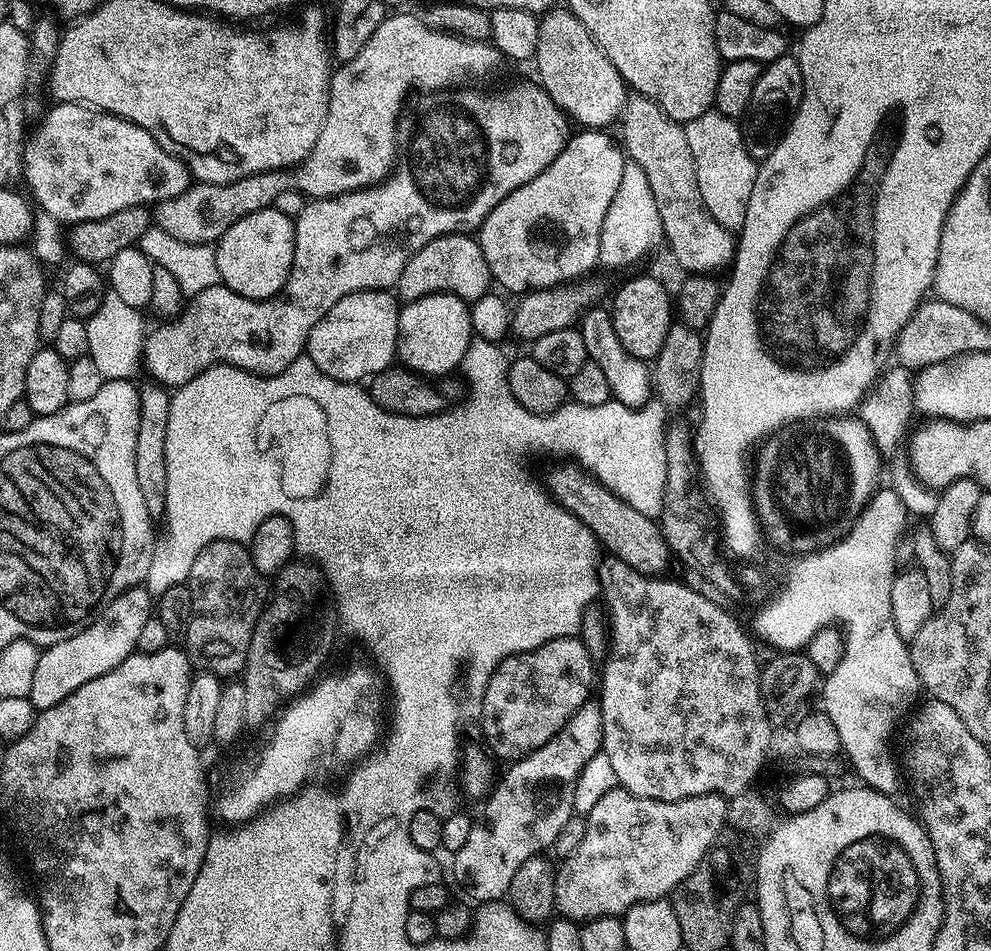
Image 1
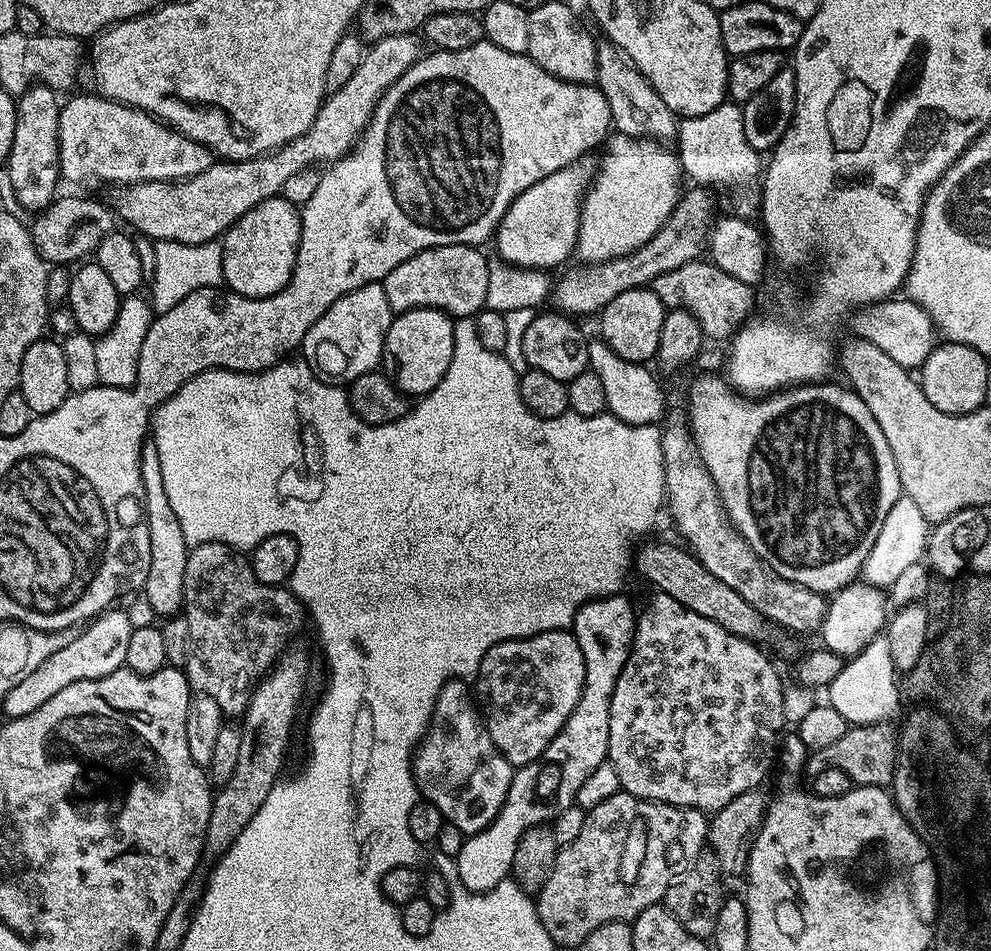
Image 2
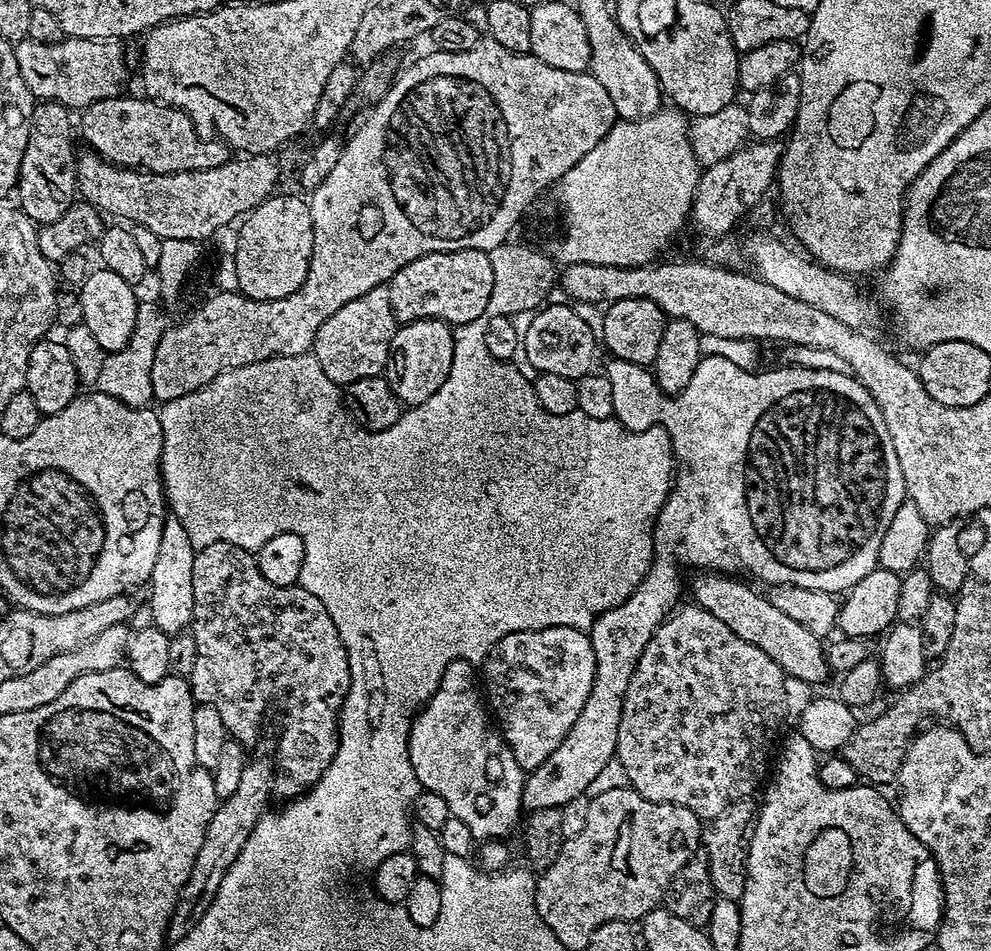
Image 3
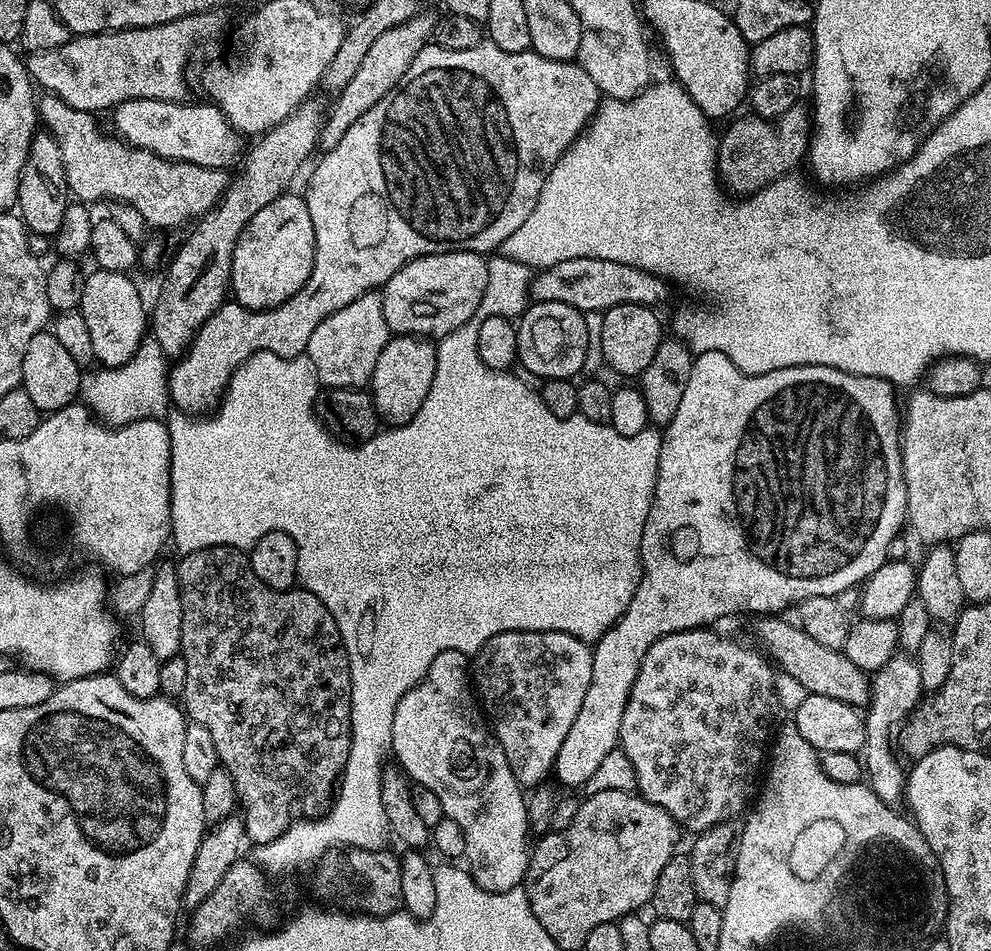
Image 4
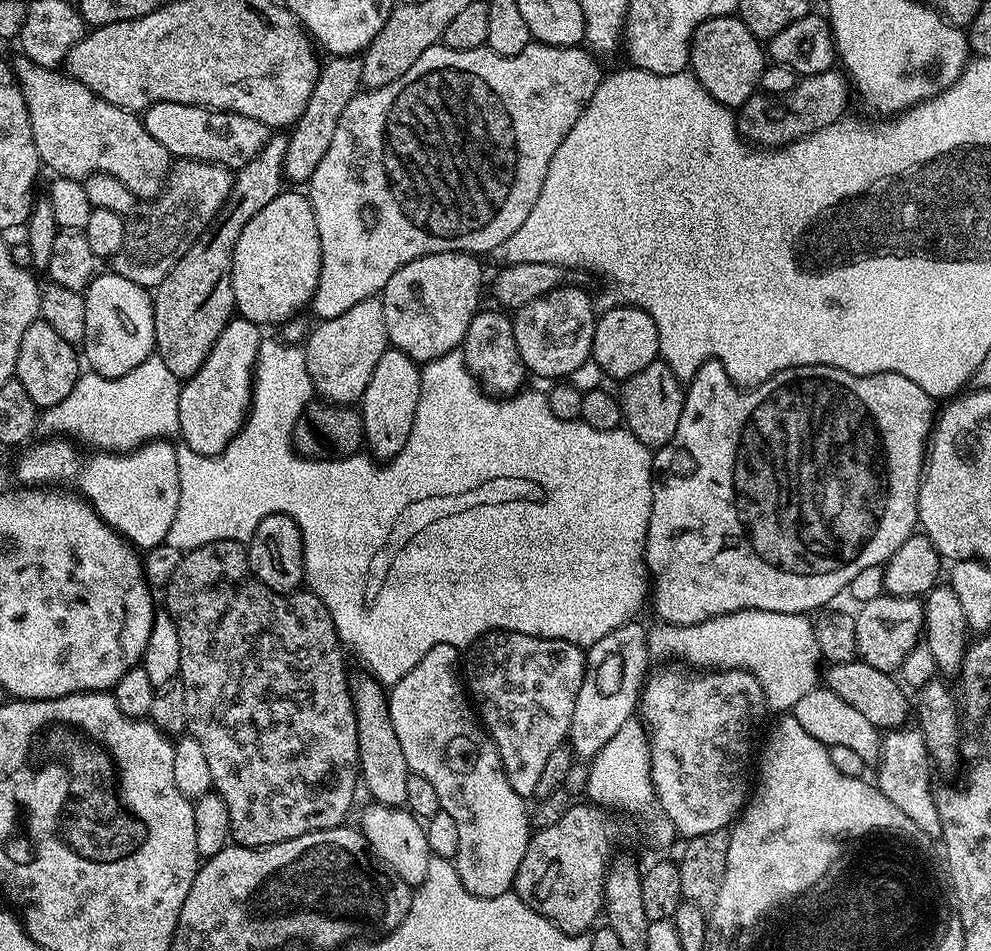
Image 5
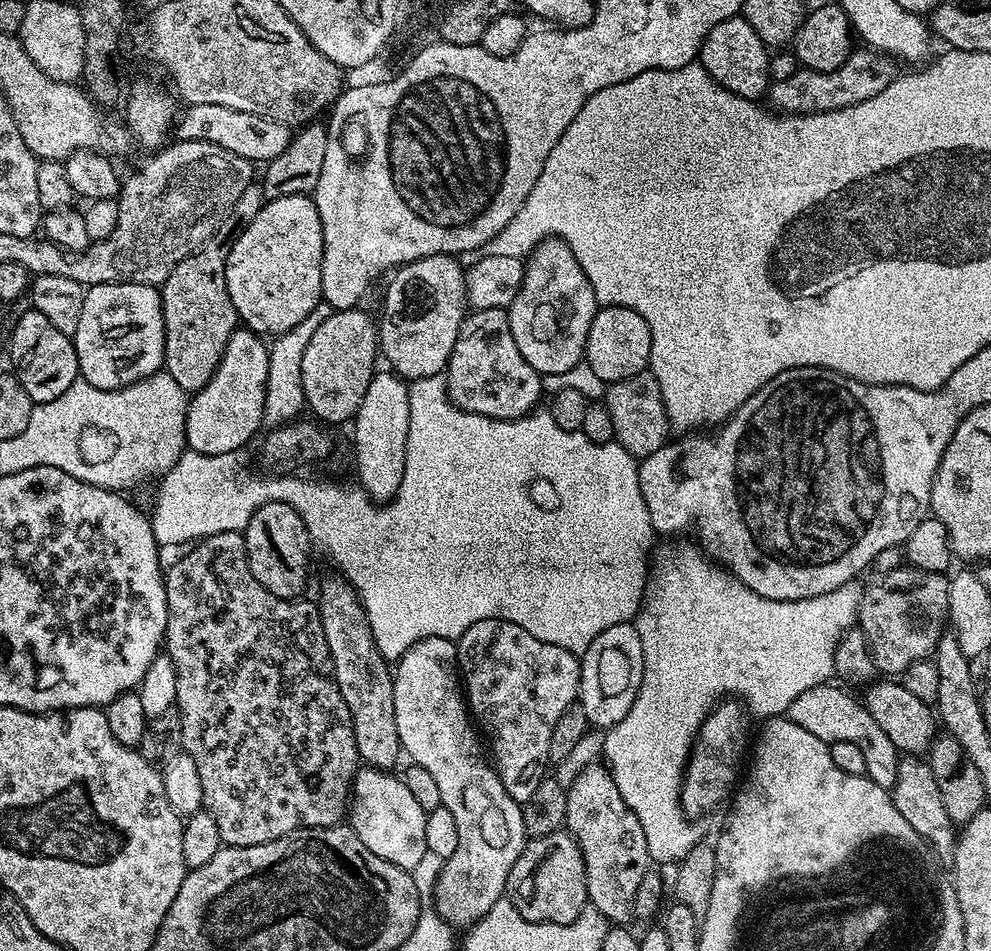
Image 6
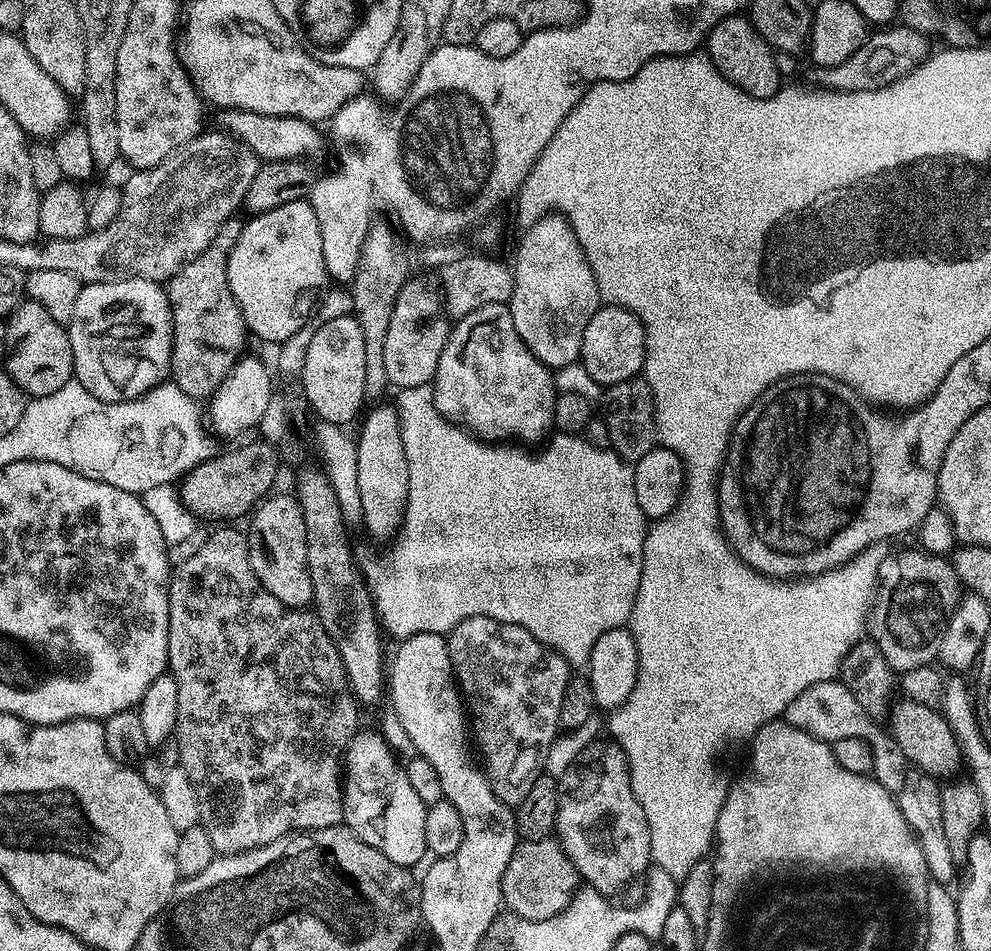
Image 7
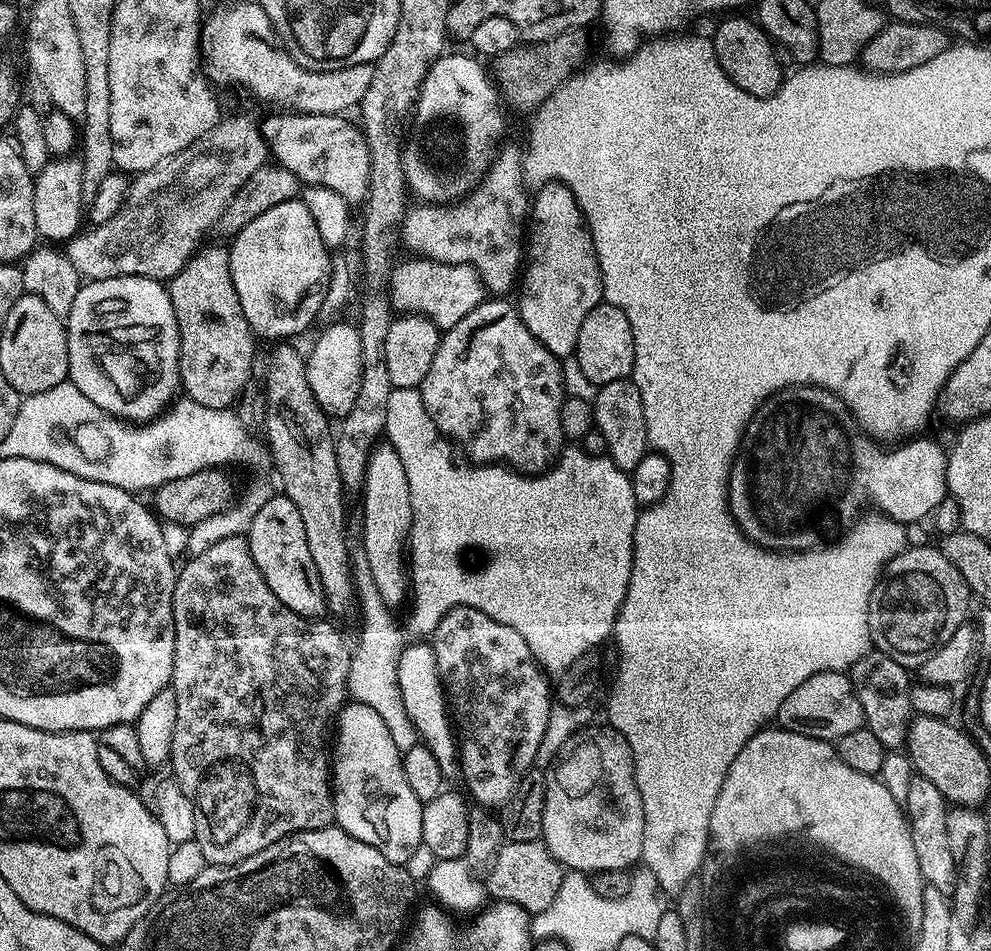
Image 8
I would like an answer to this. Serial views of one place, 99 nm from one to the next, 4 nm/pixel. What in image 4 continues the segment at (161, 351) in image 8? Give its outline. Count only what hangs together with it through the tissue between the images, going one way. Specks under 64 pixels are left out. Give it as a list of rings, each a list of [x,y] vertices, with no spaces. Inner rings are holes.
[[[92,270],[84,281],[78,311],[90,330],[96,360],[106,368],[117,368],[130,362],[134,350],[138,350],[146,335],[146,304],[144,308],[144,300],[132,278],[123,272]]]

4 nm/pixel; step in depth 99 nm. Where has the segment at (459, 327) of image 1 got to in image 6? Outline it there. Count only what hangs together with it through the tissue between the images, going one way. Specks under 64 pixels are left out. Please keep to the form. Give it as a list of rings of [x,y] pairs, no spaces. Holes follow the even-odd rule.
[[[391,370],[377,371],[370,386],[366,386],[366,398],[362,398],[362,406],[358,406],[351,428],[359,487],[373,501],[394,499],[406,470],[406,438],[410,434],[410,394],[406,381]]]

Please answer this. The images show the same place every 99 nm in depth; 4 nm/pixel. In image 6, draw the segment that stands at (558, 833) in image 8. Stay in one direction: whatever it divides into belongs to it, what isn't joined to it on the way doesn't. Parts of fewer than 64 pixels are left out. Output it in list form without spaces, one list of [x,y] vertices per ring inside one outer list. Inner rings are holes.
[[[603,763],[586,766],[575,773],[567,794],[567,831],[575,837],[583,852],[586,866],[588,903],[597,908],[606,919],[616,926],[633,923],[632,907],[643,875],[650,869],[650,857],[646,846],[646,834],[642,834],[642,822],[626,806],[611,772]]]

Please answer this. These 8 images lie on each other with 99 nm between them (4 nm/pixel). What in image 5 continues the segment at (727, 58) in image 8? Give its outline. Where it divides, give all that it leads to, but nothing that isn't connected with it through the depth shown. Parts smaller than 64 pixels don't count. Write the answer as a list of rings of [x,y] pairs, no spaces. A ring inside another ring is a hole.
[[[739,15],[719,16],[702,22],[692,36],[690,68],[696,80],[718,102],[736,110],[757,95],[766,67],[766,48],[740,21]]]

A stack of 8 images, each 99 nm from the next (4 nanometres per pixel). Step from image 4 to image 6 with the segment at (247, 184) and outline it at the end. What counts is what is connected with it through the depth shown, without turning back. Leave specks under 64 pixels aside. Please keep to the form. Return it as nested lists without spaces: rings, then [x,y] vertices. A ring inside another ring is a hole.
[[[253,182],[246,190],[242,190],[242,198],[238,198],[238,202],[234,202],[234,206],[230,210],[230,214],[226,214],[226,218],[218,226],[216,233],[209,238],[205,244],[200,245],[197,252],[192,252],[186,258],[182,258],[182,262],[178,262],[178,266],[174,266],[171,274],[165,278],[162,287],[159,289],[160,301],[162,302],[162,314],[164,315],[164,366],[163,371],[170,374],[170,378],[174,378],[174,382],[178,382],[178,386],[182,386],[182,390],[189,394],[202,390],[202,386],[206,386],[206,382],[210,382],[210,378],[216,372],[220,360],[224,356],[226,346],[230,342],[230,338],[235,334],[238,327],[238,317],[234,310],[234,302],[230,302],[230,290],[226,290],[226,258],[230,254],[232,244],[236,241],[236,237],[242,234],[242,230],[246,230],[246,226],[250,226],[250,222],[254,222],[254,218],[258,214],[258,210],[264,208],[266,201],[264,198],[263,187],[259,183]]]

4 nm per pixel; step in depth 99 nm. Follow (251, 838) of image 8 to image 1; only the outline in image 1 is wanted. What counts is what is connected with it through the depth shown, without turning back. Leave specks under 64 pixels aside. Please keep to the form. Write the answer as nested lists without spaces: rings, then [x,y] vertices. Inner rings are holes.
[[[211,540],[201,550],[190,566],[186,585],[192,592],[192,616],[186,633],[186,651],[193,669],[201,673],[212,673],[219,678],[232,678],[243,669],[248,661],[250,638],[260,620],[260,613],[266,607],[266,588],[262,585],[260,571],[254,566],[252,553],[238,540]]]

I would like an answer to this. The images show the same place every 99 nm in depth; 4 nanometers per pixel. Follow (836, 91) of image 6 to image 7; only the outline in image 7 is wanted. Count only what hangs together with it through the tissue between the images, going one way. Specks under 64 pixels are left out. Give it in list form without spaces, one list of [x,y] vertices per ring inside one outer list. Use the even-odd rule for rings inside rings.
[[[884,26],[873,31],[846,62],[842,62],[833,68],[816,68],[815,83],[829,90],[839,92],[865,92],[875,88],[885,88],[894,82],[898,82],[906,74],[910,74],[918,66],[922,66],[928,61],[930,55],[929,37],[922,35],[918,30],[903,26]]]

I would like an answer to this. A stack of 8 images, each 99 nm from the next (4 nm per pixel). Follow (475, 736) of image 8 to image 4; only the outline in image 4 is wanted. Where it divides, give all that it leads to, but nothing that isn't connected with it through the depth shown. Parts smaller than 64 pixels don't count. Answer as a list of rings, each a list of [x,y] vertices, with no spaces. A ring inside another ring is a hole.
[[[503,632],[485,642],[474,654],[470,664],[470,676],[474,681],[474,692],[490,721],[490,727],[496,733],[496,741],[502,746],[506,754],[506,762],[510,762],[510,770],[514,778],[525,789],[532,790],[537,785],[545,783],[550,773],[556,767],[558,750],[562,750],[562,741],[566,734],[570,734],[570,726],[574,726],[574,718],[578,718],[578,710],[582,710],[582,698],[586,698],[586,690],[590,690],[590,678],[592,677],[592,648],[589,641],[579,640],[565,632]]]

